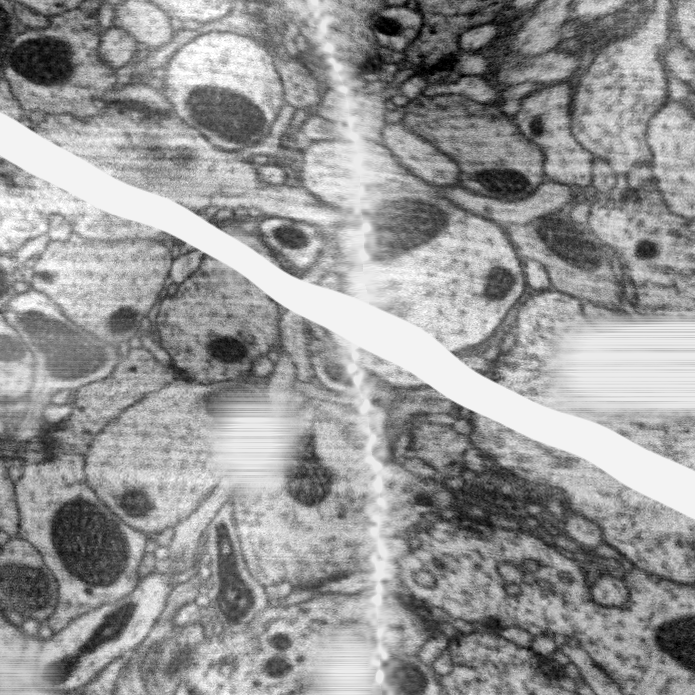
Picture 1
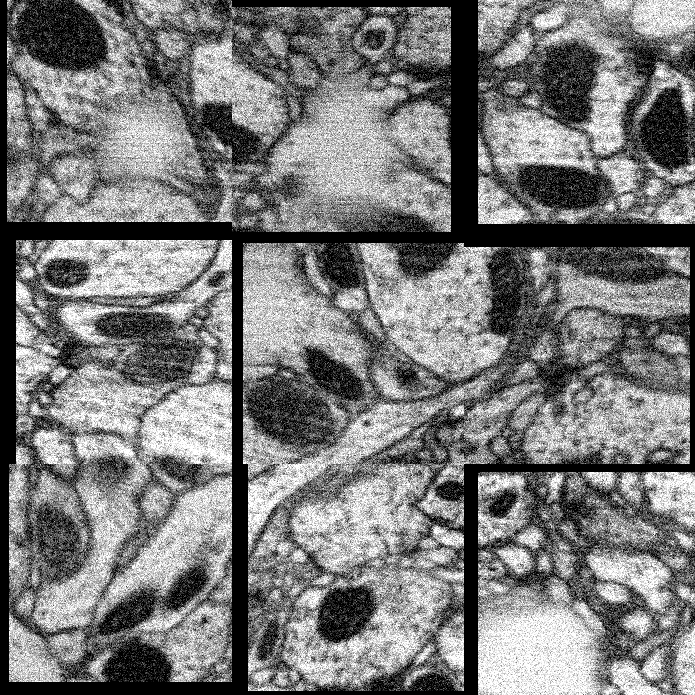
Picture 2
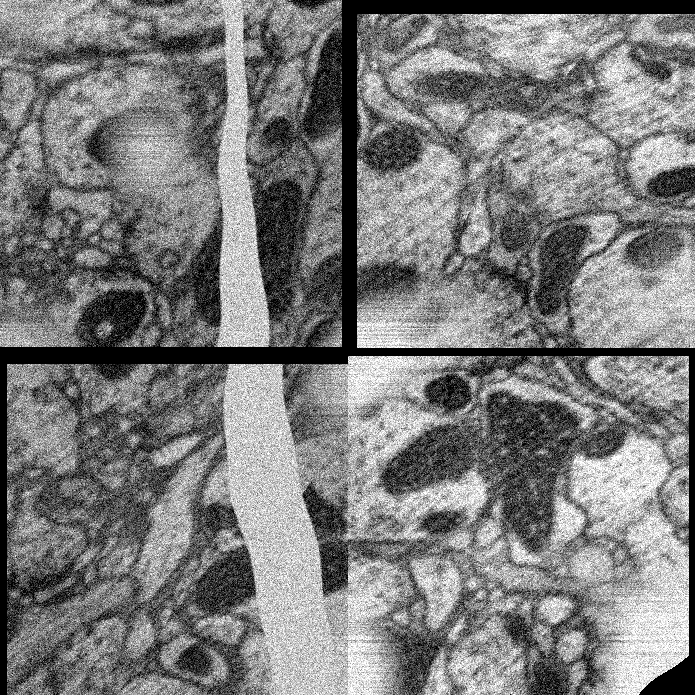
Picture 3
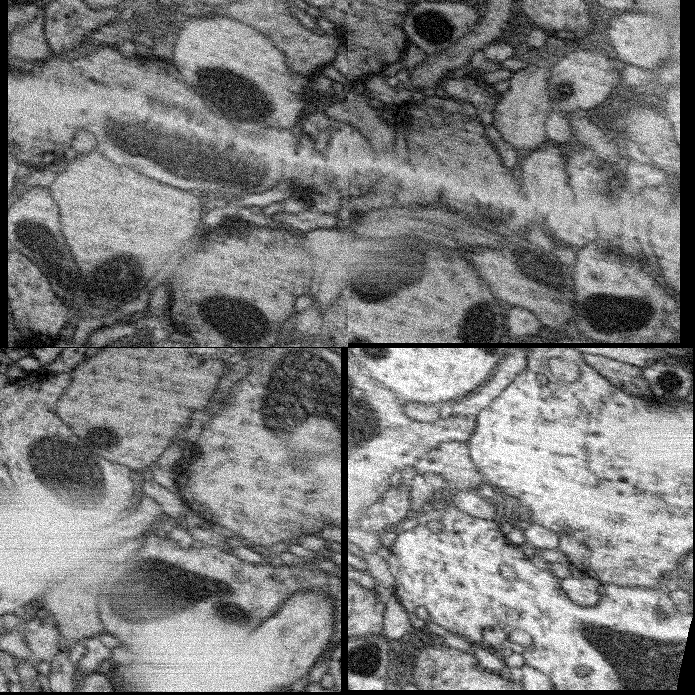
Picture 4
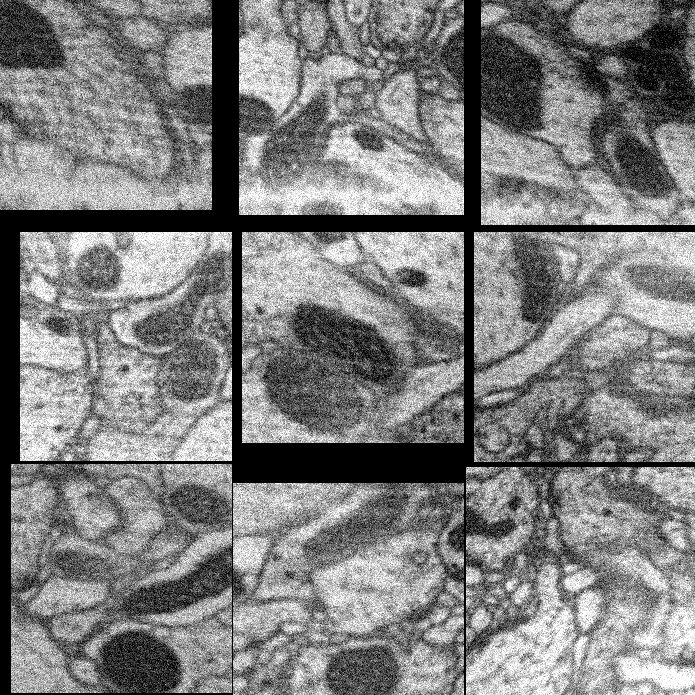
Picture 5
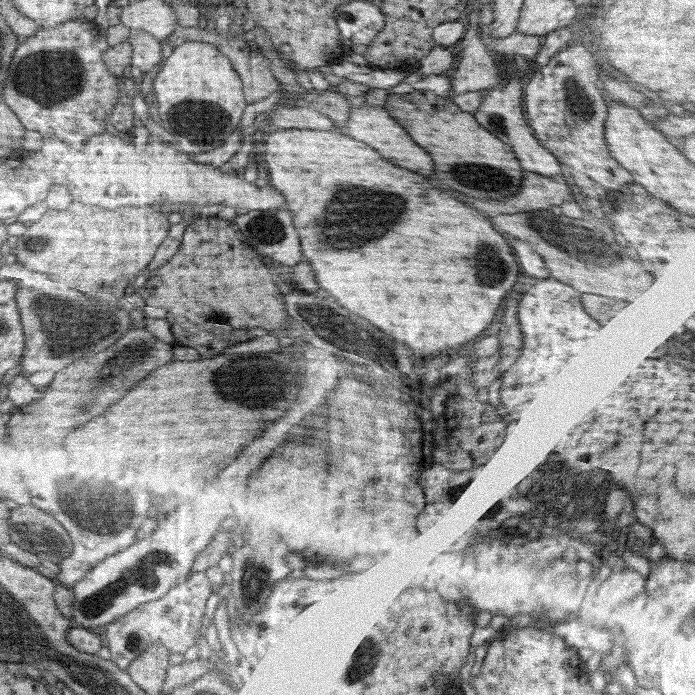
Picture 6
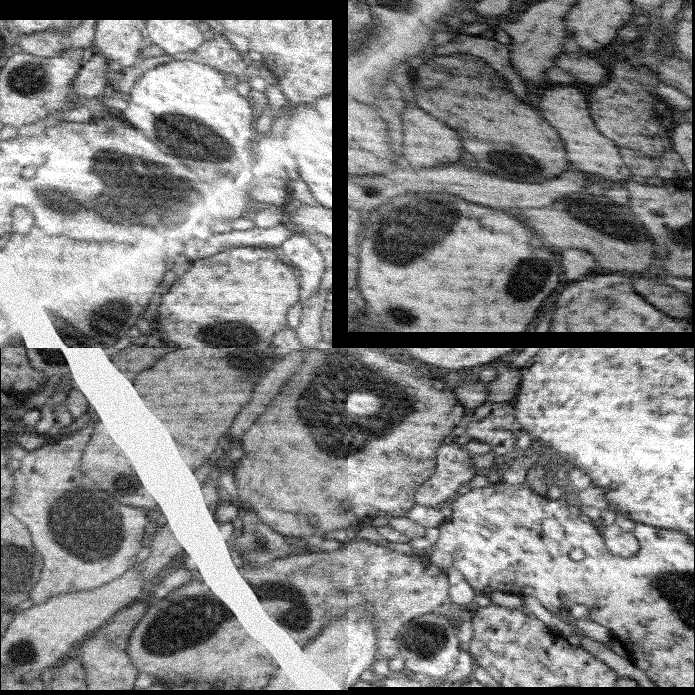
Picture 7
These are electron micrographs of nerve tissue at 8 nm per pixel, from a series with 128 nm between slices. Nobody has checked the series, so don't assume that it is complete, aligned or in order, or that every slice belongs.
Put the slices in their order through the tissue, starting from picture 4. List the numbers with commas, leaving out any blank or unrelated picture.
4, 7, 1, 6, 2, 5, 3

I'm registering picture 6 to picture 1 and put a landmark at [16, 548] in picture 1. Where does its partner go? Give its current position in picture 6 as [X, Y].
[16, 510]

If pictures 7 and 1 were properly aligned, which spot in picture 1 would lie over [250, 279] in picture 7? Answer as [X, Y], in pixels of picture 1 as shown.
[226, 289]

